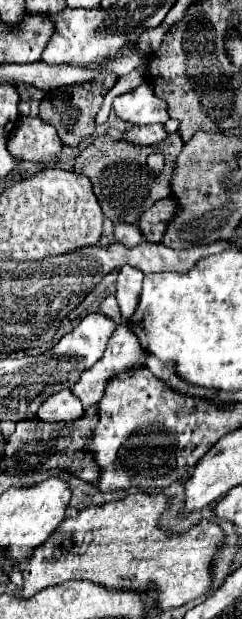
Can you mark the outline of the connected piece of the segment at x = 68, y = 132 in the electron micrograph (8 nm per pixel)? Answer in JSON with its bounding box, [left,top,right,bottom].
[39,82,99,146]

